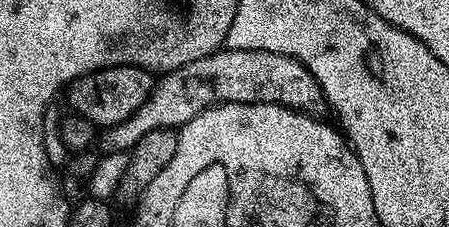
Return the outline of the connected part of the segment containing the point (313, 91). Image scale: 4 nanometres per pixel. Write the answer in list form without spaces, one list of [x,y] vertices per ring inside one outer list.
[[[221,49],[211,55],[203,55],[198,61],[190,61],[181,67],[161,74],[152,88],[150,97],[126,121],[107,128],[99,136],[100,151],[131,152],[132,147],[146,133],[156,129],[171,131],[189,126],[204,110],[217,105],[259,105],[270,103],[273,108],[288,107],[291,111],[320,113],[326,100],[315,77],[304,64],[285,55],[269,51],[229,51]]]

